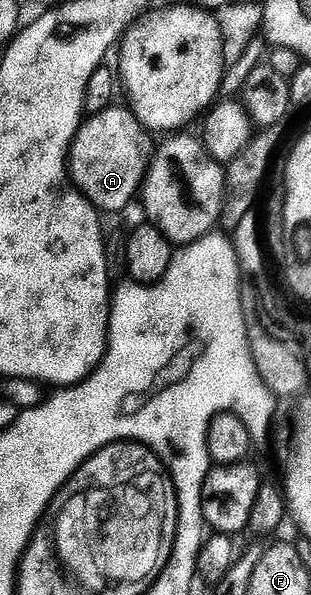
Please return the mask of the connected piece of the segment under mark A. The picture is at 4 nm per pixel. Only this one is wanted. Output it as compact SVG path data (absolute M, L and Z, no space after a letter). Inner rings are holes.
M114 105L108 107L103 113L88 116L77 130L77 136L69 149L69 170L72 182L101 213L106 213L105 211L120 213L129 202L138 198L155 150L154 136L139 122L132 110L122 107Z

